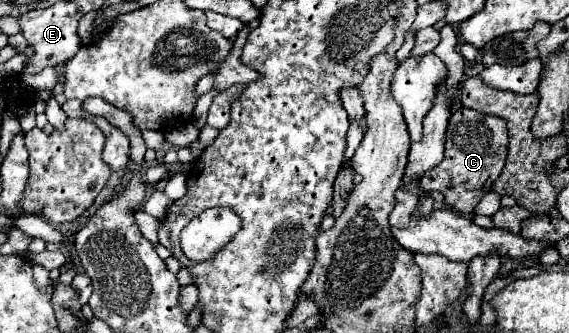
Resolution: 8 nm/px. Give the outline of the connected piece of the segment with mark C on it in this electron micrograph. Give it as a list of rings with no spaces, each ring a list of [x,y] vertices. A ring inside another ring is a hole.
[[[460,107],[452,113],[446,129],[446,153],[440,165],[426,171],[420,179],[422,191],[440,191],[448,207],[462,215],[472,215],[474,207],[492,189],[492,183],[498,179],[508,147],[508,129],[506,121],[496,115],[486,115],[474,109]]]

